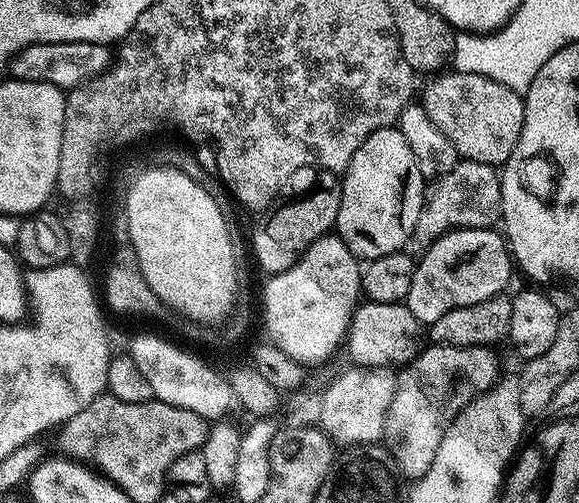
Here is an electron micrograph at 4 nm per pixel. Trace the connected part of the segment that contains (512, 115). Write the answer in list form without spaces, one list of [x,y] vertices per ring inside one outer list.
[[[455,70],[445,71],[439,78],[429,80],[432,81],[422,88],[422,103],[434,124],[450,138],[450,142],[454,142],[457,157],[493,166],[504,165],[510,154],[514,154],[522,134],[523,95],[502,86],[502,82]]]

